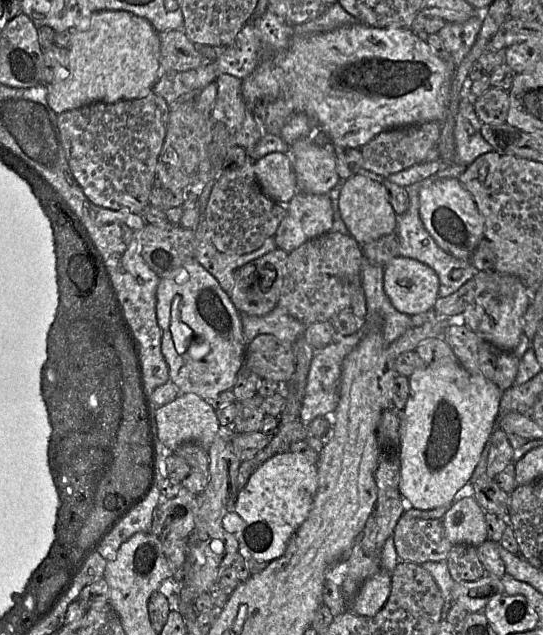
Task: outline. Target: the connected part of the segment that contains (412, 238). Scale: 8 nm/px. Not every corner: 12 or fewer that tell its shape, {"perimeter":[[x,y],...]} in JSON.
{"perimeter":[[417,182],[398,217],[400,255],[432,268],[438,296],[457,292],[478,271],[440,248],[419,214]]}

